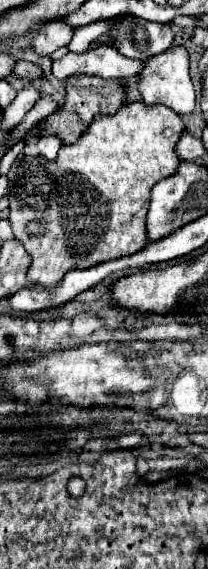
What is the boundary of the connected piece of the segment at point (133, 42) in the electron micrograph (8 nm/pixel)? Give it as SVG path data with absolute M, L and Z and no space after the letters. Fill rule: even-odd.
M123 16L121 20L111 20L111 22L93 22L91 26L79 26L75 28L73 40L69 42L69 50L71 52L85 52L87 46L91 46L91 42L95 42L101 36L109 36L115 42L115 48L119 50L119 54L127 56L127 58L151 58L163 50L167 50L167 46L173 44L173 32L169 28L169 24L159 24L159 22L147 22L143 18L137 16Z

